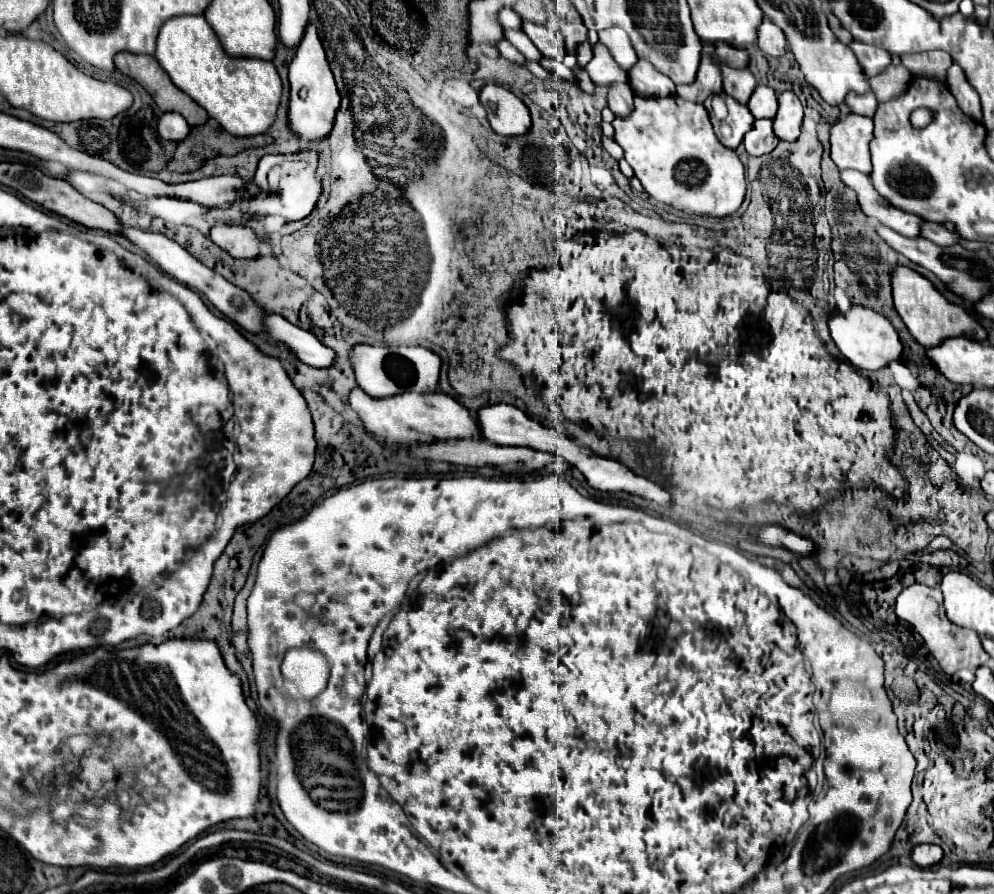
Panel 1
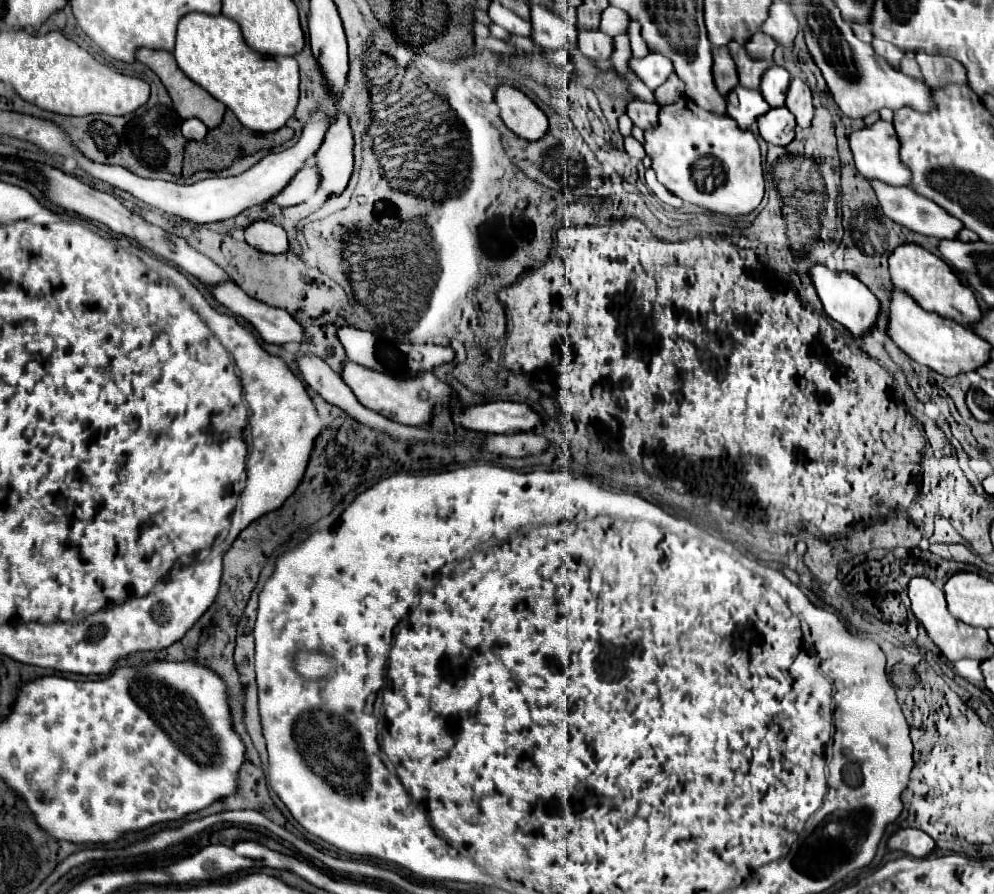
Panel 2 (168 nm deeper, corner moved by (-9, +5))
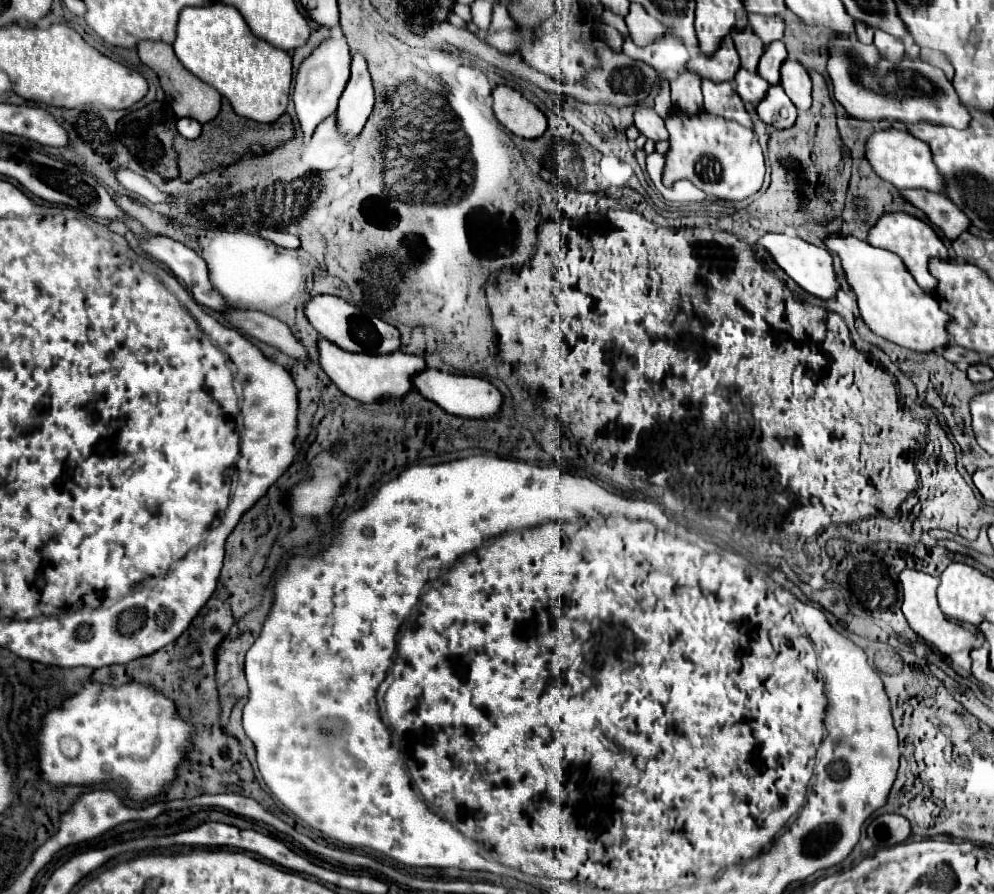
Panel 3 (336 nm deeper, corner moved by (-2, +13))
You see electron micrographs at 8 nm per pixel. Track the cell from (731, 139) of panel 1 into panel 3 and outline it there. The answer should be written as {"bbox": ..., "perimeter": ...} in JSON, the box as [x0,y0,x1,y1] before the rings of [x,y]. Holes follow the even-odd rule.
{"bbox":[733,69,769,103],"perimeter":[[[739,69],[733,83],[735,83],[735,91],[743,103],[759,103],[769,89],[769,85],[757,73],[749,73],[745,69]]]}

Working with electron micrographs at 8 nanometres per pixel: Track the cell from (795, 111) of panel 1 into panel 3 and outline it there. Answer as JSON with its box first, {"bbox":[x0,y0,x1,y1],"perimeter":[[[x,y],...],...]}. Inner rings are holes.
{"bbox":[781,59,811,111],"perimeter":[[[787,59],[783,63],[781,87],[799,111],[807,111],[811,107],[811,79],[809,73],[797,61]]]}

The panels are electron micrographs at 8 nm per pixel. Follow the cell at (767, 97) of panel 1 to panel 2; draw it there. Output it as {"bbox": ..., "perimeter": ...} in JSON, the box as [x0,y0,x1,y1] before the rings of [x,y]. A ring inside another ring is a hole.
{"bbox":[760,65,790,107],"perimeter":[[[772,65],[764,73],[760,91],[762,91],[762,95],[764,95],[764,99],[768,101],[770,107],[782,107],[784,105],[788,83],[790,83],[790,73],[784,67]]]}

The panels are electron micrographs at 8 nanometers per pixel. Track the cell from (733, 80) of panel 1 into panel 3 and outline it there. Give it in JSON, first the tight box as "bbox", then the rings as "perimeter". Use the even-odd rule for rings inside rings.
{"bbox":[731,27,765,73],"perimeter":[[[747,27],[743,31],[731,31],[731,37],[733,37],[733,43],[737,45],[737,53],[739,53],[739,59],[741,59],[741,67],[743,69],[749,69],[749,73],[755,73],[757,71],[757,63],[765,51],[763,43],[759,37],[753,35],[753,31]]]}

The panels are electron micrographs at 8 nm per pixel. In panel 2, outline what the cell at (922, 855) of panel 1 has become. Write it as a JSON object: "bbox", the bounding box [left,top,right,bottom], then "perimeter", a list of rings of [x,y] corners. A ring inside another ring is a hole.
{"bbox":[886,829,934,857],"perimeter":[[[896,829],[888,837],[886,847],[890,851],[902,851],[912,857],[926,857],[934,849],[934,839],[920,829]]]}

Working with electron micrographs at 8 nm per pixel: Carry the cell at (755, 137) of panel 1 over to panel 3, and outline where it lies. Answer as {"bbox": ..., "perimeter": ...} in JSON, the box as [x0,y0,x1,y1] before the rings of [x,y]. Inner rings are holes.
{"bbox":[757,85,797,129],"perimeter":[[[775,85],[769,89],[765,99],[757,105],[757,115],[763,123],[775,127],[775,129],[789,129],[795,123],[797,109],[785,95],[781,85]]]}

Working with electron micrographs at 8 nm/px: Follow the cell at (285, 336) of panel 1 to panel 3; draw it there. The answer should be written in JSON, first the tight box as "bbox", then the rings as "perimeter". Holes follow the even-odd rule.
{"bbox":[139,235,233,313],"perimeter":[[[163,235],[139,241],[147,253],[151,253],[159,263],[171,269],[171,273],[187,285],[187,289],[191,291],[191,295],[199,305],[211,307],[221,313],[233,311],[233,307],[229,307],[229,303],[221,297],[221,293],[211,285],[207,263],[193,249]]]}

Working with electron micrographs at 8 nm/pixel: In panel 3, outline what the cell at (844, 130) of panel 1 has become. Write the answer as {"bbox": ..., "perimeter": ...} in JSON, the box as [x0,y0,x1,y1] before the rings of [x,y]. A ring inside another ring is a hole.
{"bbox":[865,127,943,193],"perimeter":[[[887,127],[887,129],[875,129],[867,141],[865,141],[865,157],[869,165],[873,167],[875,175],[887,183],[891,183],[897,189],[927,189],[939,193],[943,189],[943,177],[939,175],[929,147],[917,139],[911,137],[909,133],[897,129],[897,127]]]}

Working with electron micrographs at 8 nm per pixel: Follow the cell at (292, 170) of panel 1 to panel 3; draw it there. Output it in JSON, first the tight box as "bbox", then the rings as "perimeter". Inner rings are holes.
{"bbox":[337,53,373,137],"perimeter":[[[355,53],[351,61],[351,77],[339,99],[337,127],[341,135],[355,137],[361,133],[373,109],[373,83],[363,55]]]}

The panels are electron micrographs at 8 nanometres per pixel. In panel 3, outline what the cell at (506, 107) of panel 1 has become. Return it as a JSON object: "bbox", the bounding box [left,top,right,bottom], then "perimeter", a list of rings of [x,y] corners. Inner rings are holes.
{"bbox":[493,85,547,139],"perimeter":[[[497,85],[493,89],[493,109],[499,119],[511,133],[523,139],[537,139],[547,129],[547,117],[519,91]]]}

